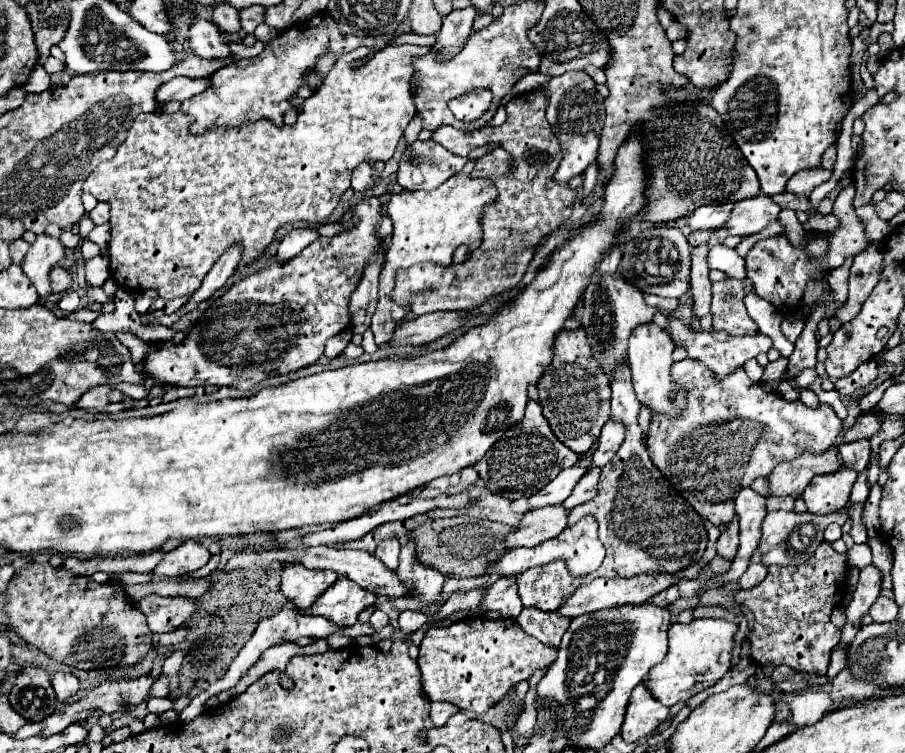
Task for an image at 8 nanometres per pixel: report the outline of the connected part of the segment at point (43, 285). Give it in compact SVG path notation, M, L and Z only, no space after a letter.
M47 233L39 235L37 241L29 247L21 267L23 267L25 275L31 279L31 283L35 285L41 299L51 295L49 271L65 257L65 251L67 251L67 247L59 239L47 235Z

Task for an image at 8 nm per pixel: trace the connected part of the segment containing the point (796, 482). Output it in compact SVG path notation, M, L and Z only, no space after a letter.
M843 443L831 445L827 451L815 455L811 451L801 451L797 459L779 463L771 477L769 477L769 487L771 495L793 495L799 497L801 491L809 485L813 475L825 475L825 473L835 473L843 467L839 459L839 447Z

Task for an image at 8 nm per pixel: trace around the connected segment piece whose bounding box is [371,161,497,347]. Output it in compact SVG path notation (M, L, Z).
M467 161L463 171L449 177L443 185L439 185L433 191L401 191L397 195L391 195L387 211L393 221L393 235L379 275L379 305L371 323L375 343L379 347L385 347L395 323L409 317L409 307L401 307L391 299L397 273L421 261L431 261L435 265L449 267L453 263L453 251L457 251L457 247L465 245L473 251L481 245L481 211L487 203L491 203L497 197L497 189L487 179L469 177L473 163L475 161Z

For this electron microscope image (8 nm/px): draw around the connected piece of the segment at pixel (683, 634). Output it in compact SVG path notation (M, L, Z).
M693 619L689 625L675 623L669 627L669 651L645 677L645 687L665 707L673 707L699 691L715 685L727 671L733 657L733 635L737 625L725 619Z

